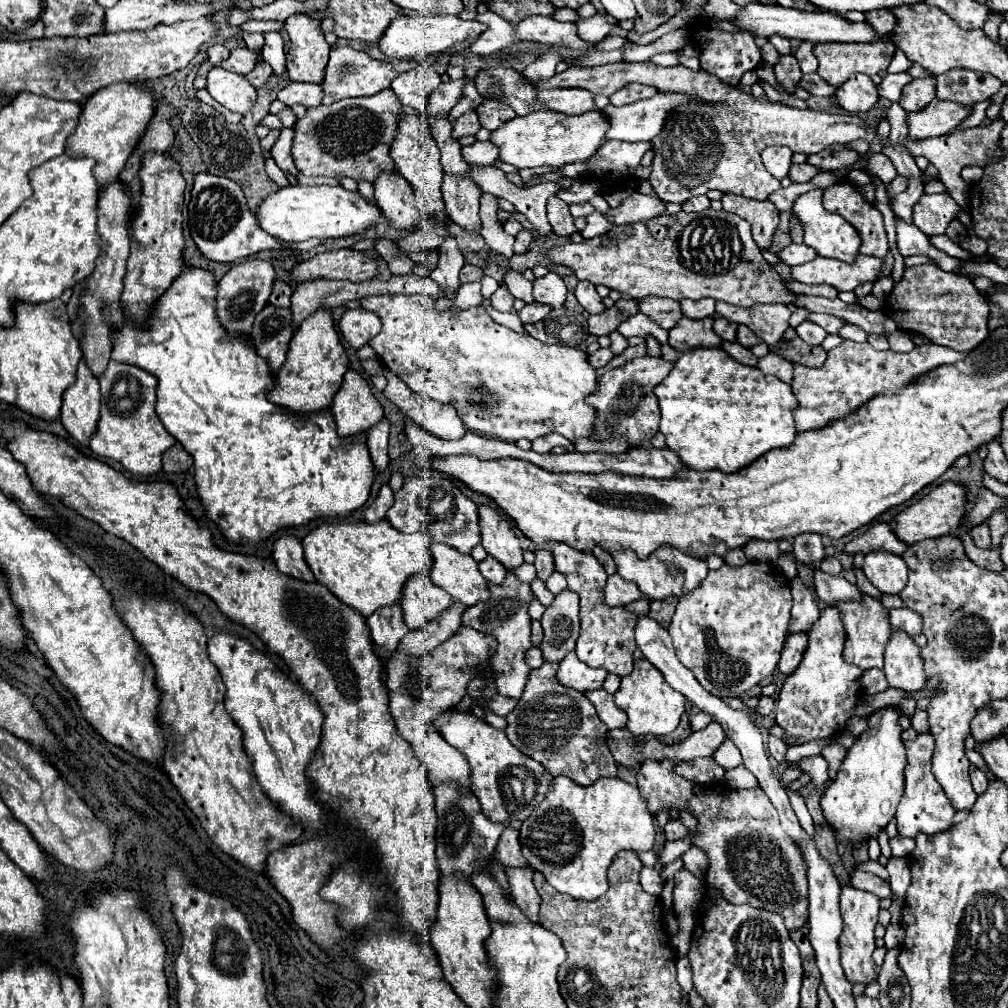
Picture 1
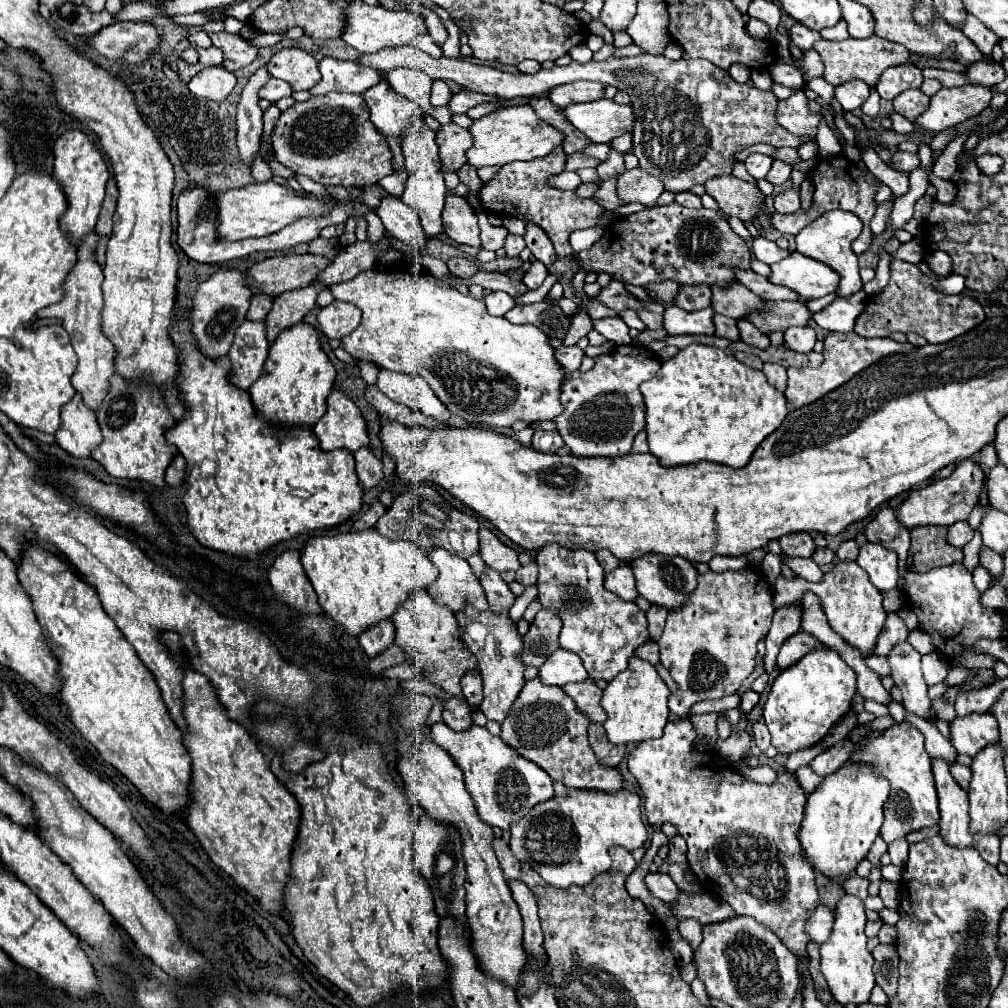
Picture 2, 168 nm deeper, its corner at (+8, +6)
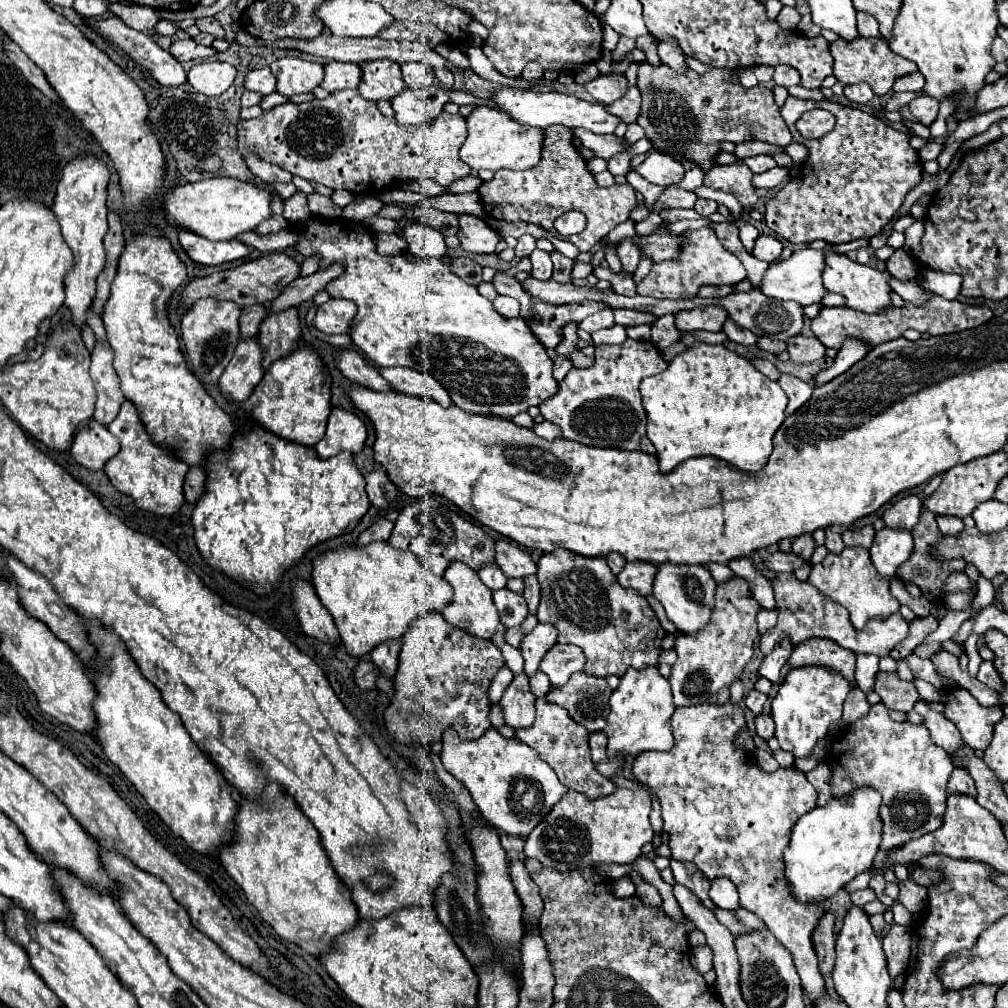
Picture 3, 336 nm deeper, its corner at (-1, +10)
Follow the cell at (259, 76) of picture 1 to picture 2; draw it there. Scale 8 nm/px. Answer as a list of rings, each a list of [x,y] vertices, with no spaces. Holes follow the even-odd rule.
[[[222,31],[222,33],[210,35],[210,39],[216,47],[220,47],[224,51],[224,55],[226,55],[224,67],[232,73],[250,65],[258,55],[258,47],[254,47],[250,41],[246,41],[240,35],[232,35],[232,33]]]

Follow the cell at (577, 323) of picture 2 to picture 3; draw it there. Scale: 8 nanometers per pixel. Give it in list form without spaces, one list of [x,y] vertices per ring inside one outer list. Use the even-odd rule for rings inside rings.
[[[567,325],[563,333],[563,341],[557,345],[557,355],[567,355],[573,353],[577,347],[577,325]]]

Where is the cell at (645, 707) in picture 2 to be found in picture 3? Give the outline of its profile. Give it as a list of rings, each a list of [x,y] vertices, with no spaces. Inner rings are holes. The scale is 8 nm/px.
[[[645,667],[641,671],[629,669],[621,677],[619,687],[611,695],[611,713],[607,717],[607,757],[635,757],[643,751],[669,751],[673,747],[671,715],[675,711],[673,695],[667,679],[663,679],[657,667]]]

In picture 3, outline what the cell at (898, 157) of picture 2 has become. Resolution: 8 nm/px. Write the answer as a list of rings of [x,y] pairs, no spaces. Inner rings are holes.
[[[929,141],[923,149],[919,149],[919,157],[921,161],[929,161],[929,159],[937,159],[939,153],[941,153],[943,145],[941,143],[935,143],[935,141]]]

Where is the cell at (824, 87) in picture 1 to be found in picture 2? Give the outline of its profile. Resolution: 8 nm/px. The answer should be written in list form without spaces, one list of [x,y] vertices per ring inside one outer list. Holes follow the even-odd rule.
[[[776,61],[772,67],[770,67],[770,75],[772,75],[772,81],[774,83],[780,83],[784,87],[790,87],[790,89],[802,89],[806,83],[804,83],[804,77],[802,73],[792,67],[792,65],[784,65],[780,61]]]

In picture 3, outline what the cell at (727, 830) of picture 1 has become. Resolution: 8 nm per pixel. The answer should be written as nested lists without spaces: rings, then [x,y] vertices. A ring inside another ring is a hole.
[[[727,701],[725,705],[719,705],[719,703],[701,703],[701,705],[693,705],[693,707],[679,707],[675,709],[673,717],[671,717],[671,727],[673,727],[673,737],[675,737],[675,745],[673,749],[665,751],[665,753],[641,753],[641,757],[635,757],[633,761],[633,775],[639,783],[643,785],[649,785],[655,793],[657,793],[657,799],[661,803],[661,817],[663,817],[663,831],[669,835],[669,849],[671,849],[671,859],[675,861],[689,861],[689,863],[695,863],[697,869],[703,873],[705,879],[715,879],[715,877],[727,877],[735,883],[737,891],[739,891],[739,901],[741,901],[741,907],[755,913],[759,919],[763,919],[767,923],[767,929],[777,937],[777,941],[789,949],[789,953],[793,955],[795,959],[795,965],[797,965],[797,973],[803,981],[803,991],[809,995],[809,999],[817,999],[821,993],[825,993],[825,981],[819,973],[819,967],[817,967],[817,955],[813,953],[813,943],[809,941],[809,933],[813,929],[813,925],[817,925],[821,913],[825,913],[825,903],[819,901],[815,905],[801,905],[799,901],[795,901],[789,893],[789,885],[783,877],[783,865],[781,865],[781,857],[783,857],[783,851],[785,847],[789,845],[789,837],[791,837],[791,829],[793,825],[797,823],[797,819],[801,815],[805,815],[807,811],[811,811],[815,807],[815,801],[817,801],[817,791],[813,789],[813,785],[805,779],[805,775],[793,767],[789,769],[777,769],[775,773],[765,773],[761,771],[753,759],[749,755],[745,755],[745,751],[741,747],[737,747],[737,735],[741,729],[745,729],[745,715],[743,715],[743,709],[731,701]]]

